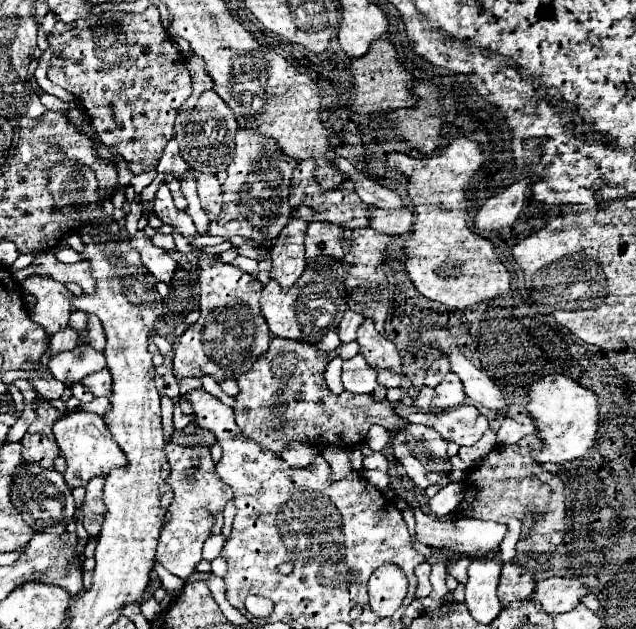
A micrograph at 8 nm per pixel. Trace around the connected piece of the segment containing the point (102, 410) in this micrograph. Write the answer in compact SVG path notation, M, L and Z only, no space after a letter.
M96 397L91 402L81 403L80 407L86 411L94 412L100 416L106 415L111 409L108 399L104 397Z

